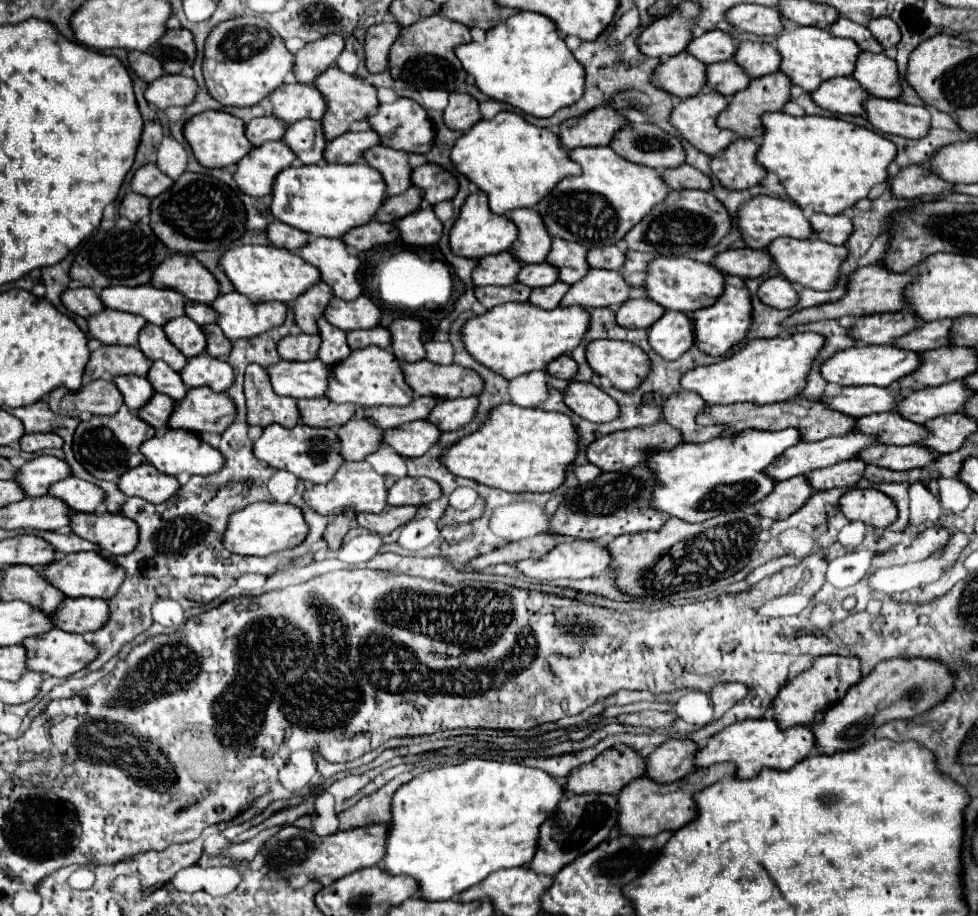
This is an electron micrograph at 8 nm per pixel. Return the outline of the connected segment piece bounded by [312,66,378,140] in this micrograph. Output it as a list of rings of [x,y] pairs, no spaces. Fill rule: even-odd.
[[[330,66],[326,72],[322,72],[312,84],[326,100],[326,114],[322,116],[322,132],[324,132],[326,140],[332,140],[332,138],[348,132],[352,122],[368,118],[368,114],[372,114],[376,110],[376,106],[378,106],[374,86],[362,82],[360,78],[356,78],[352,74],[344,74],[336,66]]]

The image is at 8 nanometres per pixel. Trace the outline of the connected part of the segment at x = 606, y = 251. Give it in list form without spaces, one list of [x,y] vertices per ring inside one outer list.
[[[604,246],[604,248],[592,248],[586,254],[586,262],[590,268],[602,268],[602,270],[620,270],[624,264],[624,252],[616,246]]]

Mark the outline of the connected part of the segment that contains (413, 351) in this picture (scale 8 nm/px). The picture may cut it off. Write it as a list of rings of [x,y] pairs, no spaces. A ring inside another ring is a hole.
[[[398,318],[390,324],[392,334],[392,354],[400,364],[404,362],[418,362],[426,356],[424,344],[422,344],[422,322],[416,318]]]

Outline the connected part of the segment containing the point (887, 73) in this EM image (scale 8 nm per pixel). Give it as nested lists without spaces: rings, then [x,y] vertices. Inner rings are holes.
[[[860,52],[856,58],[852,78],[870,96],[876,96],[876,98],[896,98],[902,92],[898,82],[896,62],[888,58],[884,52],[882,54]]]

